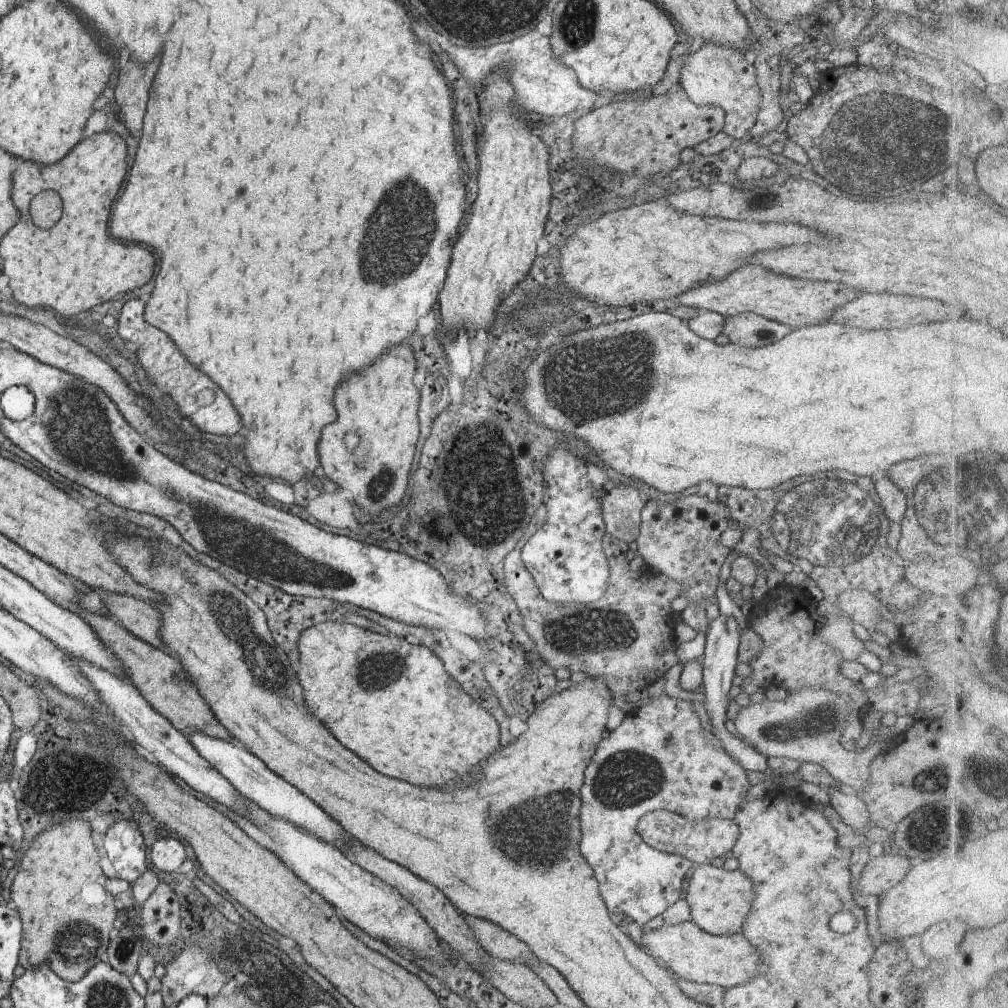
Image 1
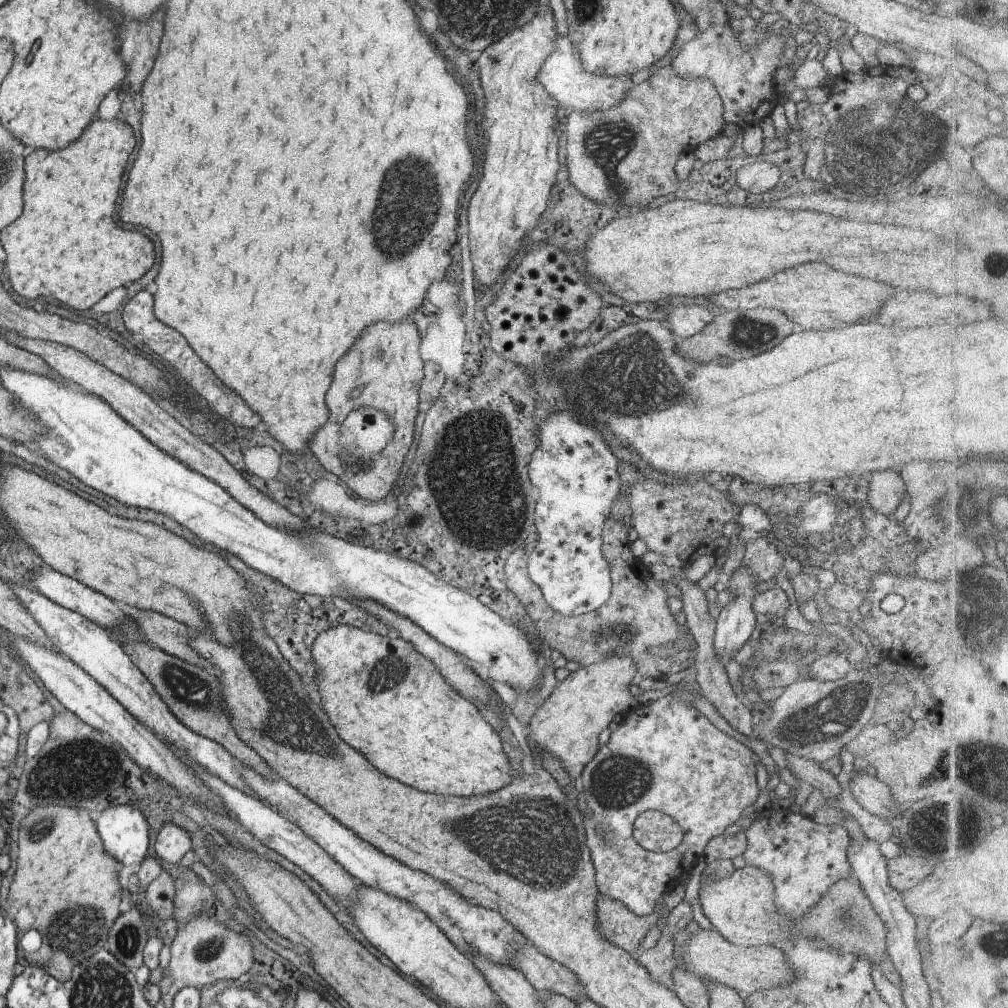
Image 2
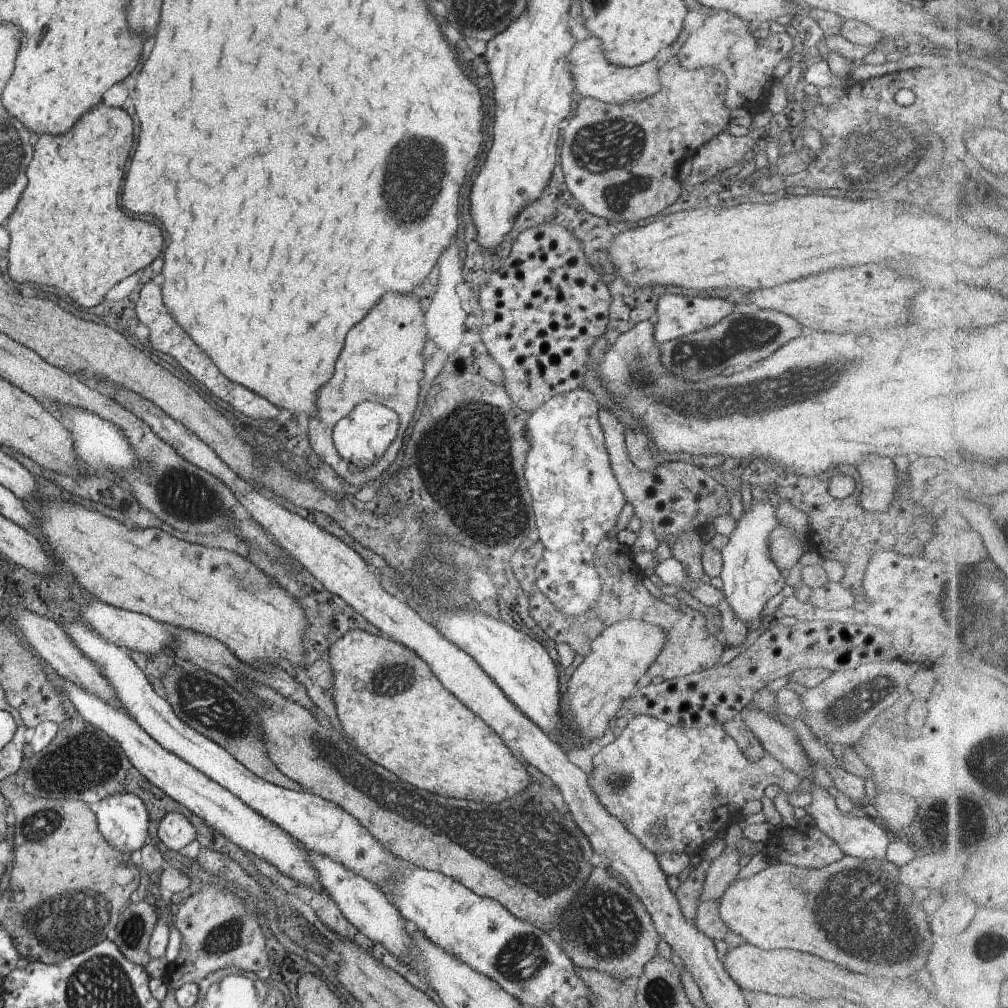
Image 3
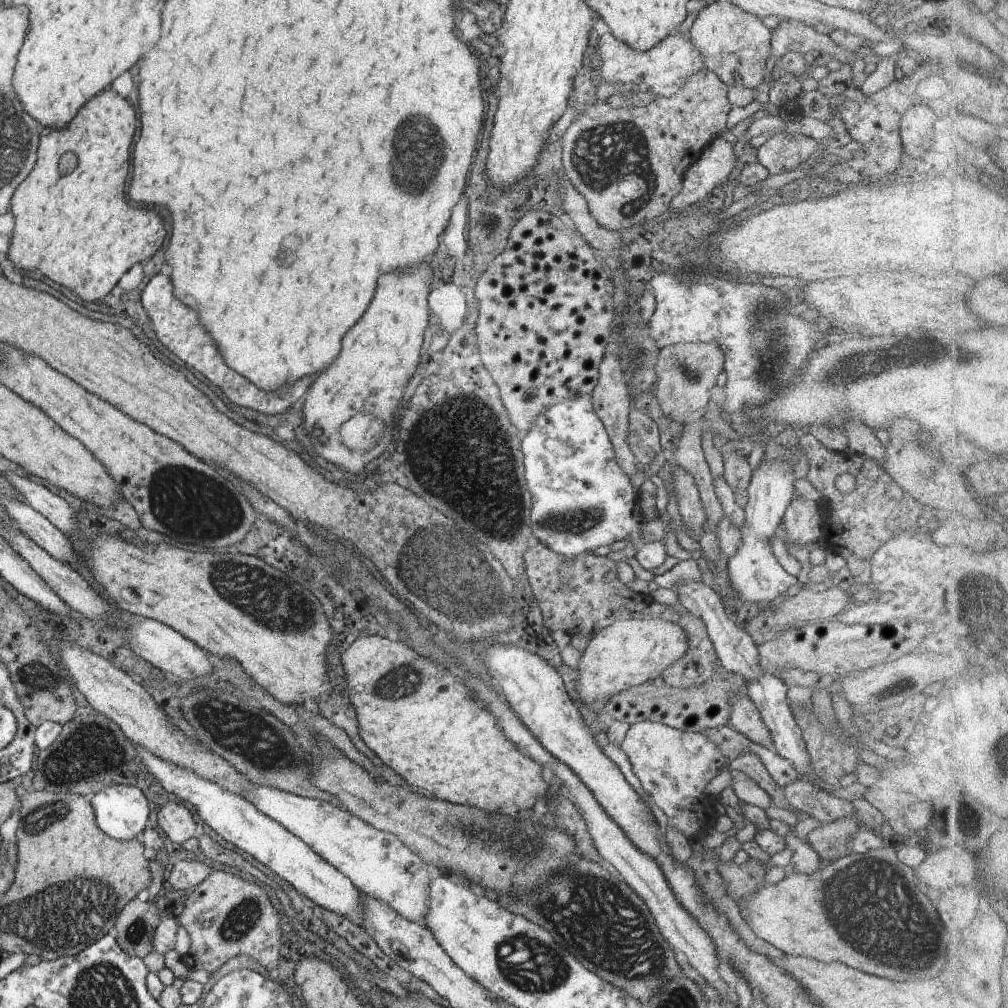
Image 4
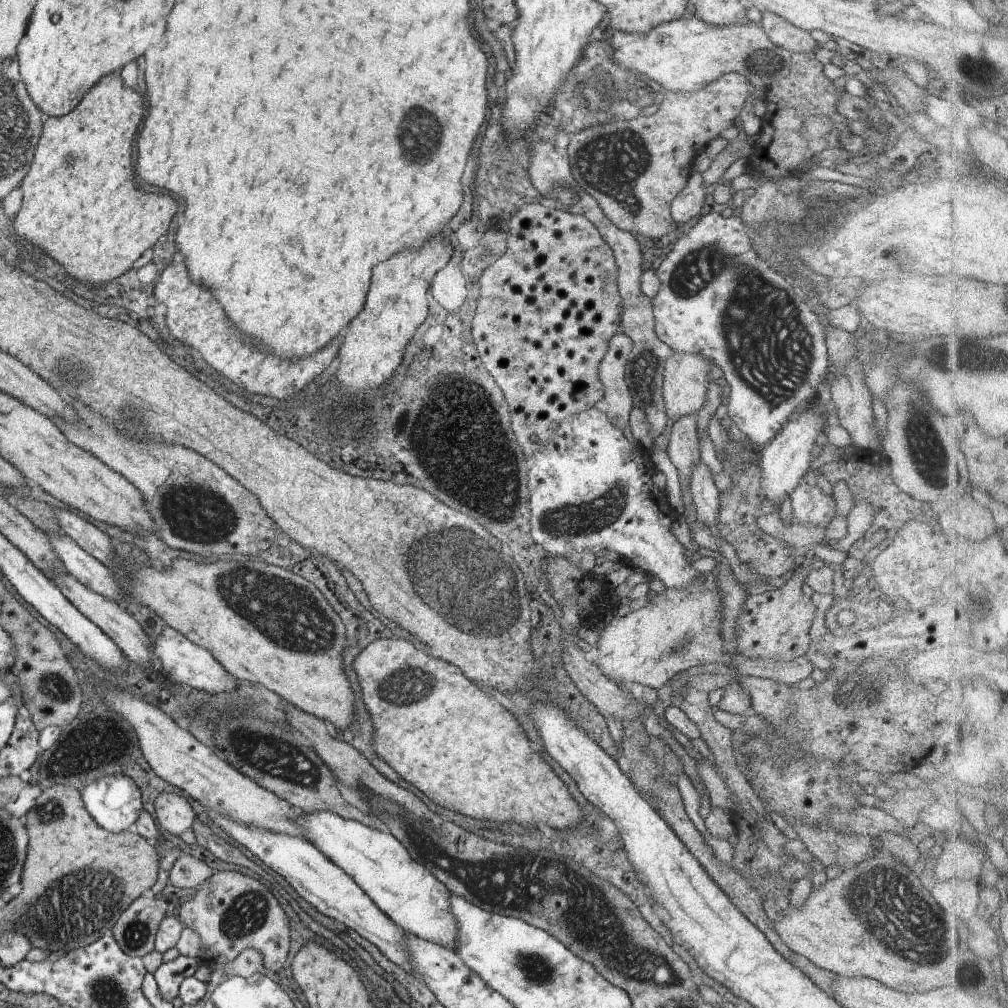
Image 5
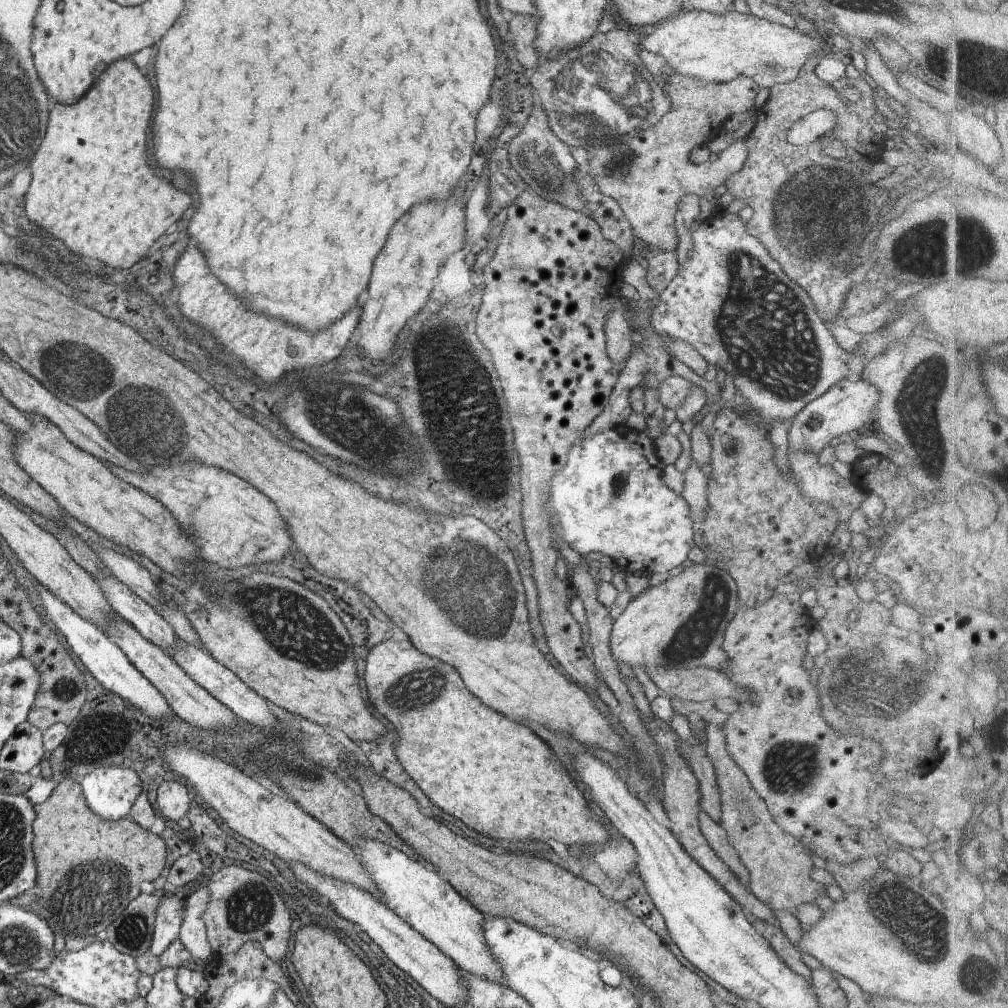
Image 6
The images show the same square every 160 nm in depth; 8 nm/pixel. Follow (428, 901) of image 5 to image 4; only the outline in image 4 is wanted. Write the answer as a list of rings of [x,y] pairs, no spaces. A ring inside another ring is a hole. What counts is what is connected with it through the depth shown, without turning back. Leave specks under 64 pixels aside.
[[[252,782],[251,790],[247,791],[245,798],[350,878],[362,894],[386,903],[388,908],[395,910],[402,918],[428,928],[426,918],[431,907],[429,889],[434,870],[394,833],[374,828],[343,806],[299,797]]]

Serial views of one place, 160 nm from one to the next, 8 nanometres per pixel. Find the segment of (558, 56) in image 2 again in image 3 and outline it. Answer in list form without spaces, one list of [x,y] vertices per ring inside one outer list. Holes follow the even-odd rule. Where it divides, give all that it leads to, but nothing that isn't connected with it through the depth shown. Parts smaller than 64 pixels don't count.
[[[592,36],[585,41],[578,40],[575,47],[569,52],[568,58],[573,66],[575,90],[584,97],[610,104],[625,103],[654,96],[661,89],[659,73],[662,67],[660,62],[652,59],[633,67],[611,63],[605,53],[602,39],[598,36]]]

